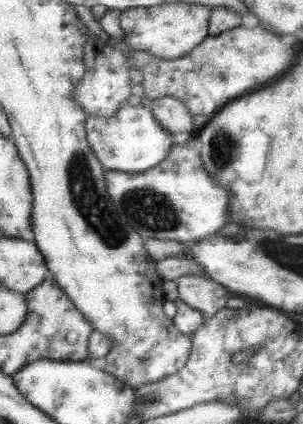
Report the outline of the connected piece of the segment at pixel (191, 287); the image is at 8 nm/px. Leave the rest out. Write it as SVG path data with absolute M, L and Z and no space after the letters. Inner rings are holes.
M184 275L176 280L178 300L191 310L199 311L205 319L226 308L228 289L223 285L197 275Z

